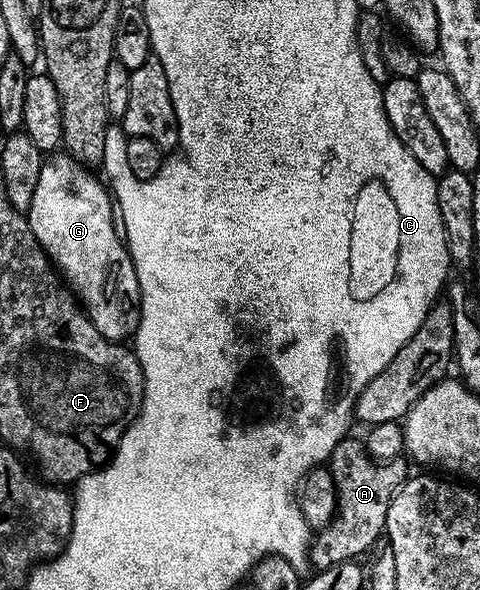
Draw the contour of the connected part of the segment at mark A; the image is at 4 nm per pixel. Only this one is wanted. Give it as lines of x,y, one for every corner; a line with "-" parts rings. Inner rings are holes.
353,439
341,440
339,446
331,450
327,461
329,473
337,487
337,512
333,515
333,521
312,537
309,545
309,562
317,570
348,560
356,561
361,558
357,556
363,555
369,547
372,549
382,539
391,498
395,498
407,479
404,459
375,461
367,454
364,443

